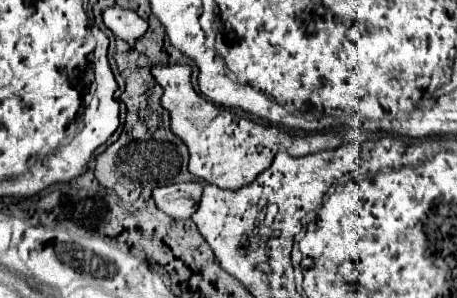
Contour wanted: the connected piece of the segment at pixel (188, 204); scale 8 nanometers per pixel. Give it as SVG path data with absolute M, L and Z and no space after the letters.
M174 183L174 185L156 187L152 191L152 199L156 207L168 213L172 219L192 217L200 197L202 197L200 183Z

